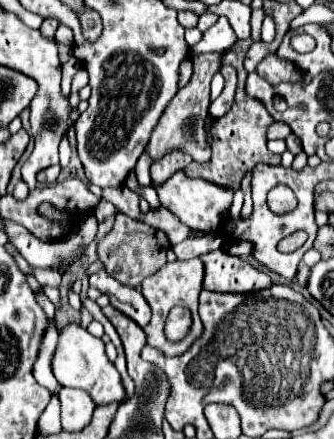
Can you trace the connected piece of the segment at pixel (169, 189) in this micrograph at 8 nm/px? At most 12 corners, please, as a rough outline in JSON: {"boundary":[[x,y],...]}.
{"boundary":[[172,174],[154,188],[188,228],[216,232],[234,190]]}

